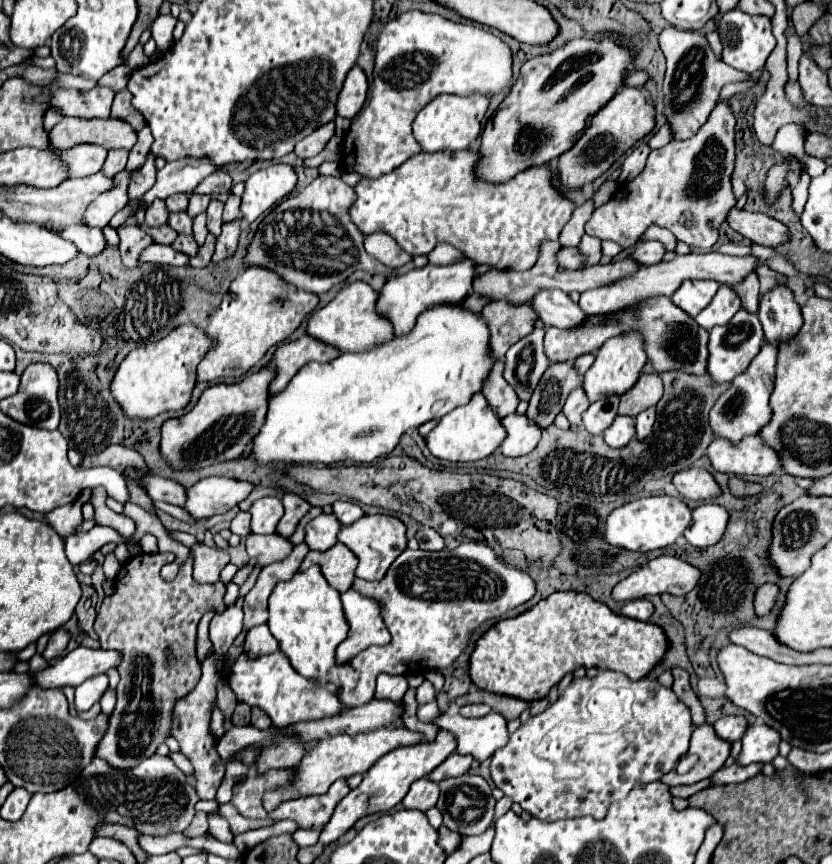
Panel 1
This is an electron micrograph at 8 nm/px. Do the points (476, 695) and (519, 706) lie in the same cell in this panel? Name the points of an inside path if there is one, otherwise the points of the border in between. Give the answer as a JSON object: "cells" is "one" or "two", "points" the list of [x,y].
{"cells":"one","points":[[497,702]]}

